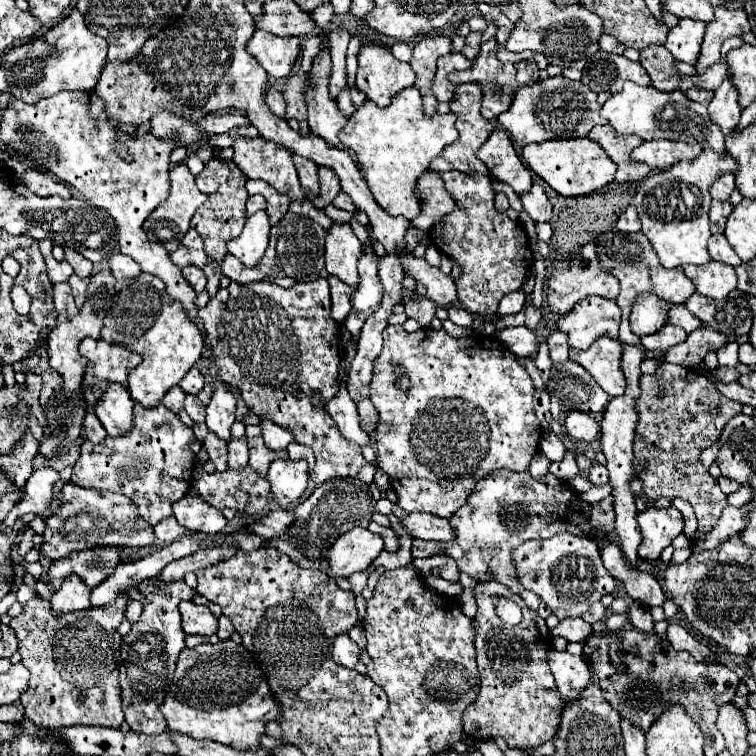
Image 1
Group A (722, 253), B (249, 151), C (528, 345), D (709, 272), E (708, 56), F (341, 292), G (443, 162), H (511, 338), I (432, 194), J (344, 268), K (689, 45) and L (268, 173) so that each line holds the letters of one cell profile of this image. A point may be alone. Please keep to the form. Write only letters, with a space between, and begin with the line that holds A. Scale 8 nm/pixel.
A
B L
C H
D
E
F
G
I
J
K

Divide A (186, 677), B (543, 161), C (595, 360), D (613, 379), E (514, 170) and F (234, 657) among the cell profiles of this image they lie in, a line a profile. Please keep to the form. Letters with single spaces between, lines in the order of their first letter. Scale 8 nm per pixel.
A F
B
C D
E

